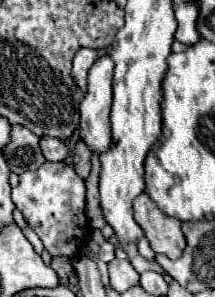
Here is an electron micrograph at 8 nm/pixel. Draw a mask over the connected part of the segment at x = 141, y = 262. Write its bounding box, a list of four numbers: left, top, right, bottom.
[128,254,165,274]

